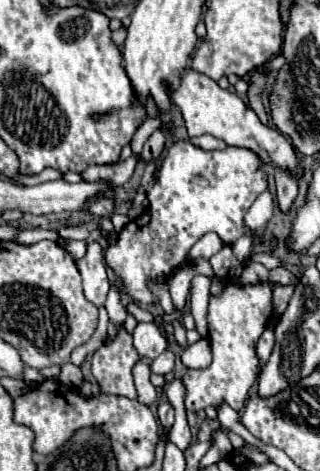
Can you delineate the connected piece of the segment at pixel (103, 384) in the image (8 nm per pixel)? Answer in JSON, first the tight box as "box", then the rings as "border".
{"box":[92,331,138,399],"border":[[[120,331],[110,343],[104,343],[92,355],[92,375],[100,385],[100,393],[136,399],[132,385],[132,367],[138,361],[138,353],[132,345],[132,335]]]}

